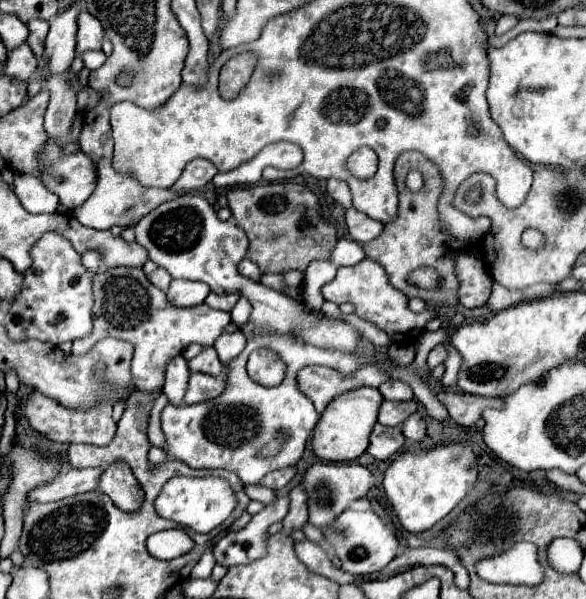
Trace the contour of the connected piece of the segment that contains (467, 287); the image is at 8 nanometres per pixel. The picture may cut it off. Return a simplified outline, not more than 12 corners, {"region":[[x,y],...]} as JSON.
{"region":[[470,253],[458,257],[460,303],[486,305],[492,277]]}

